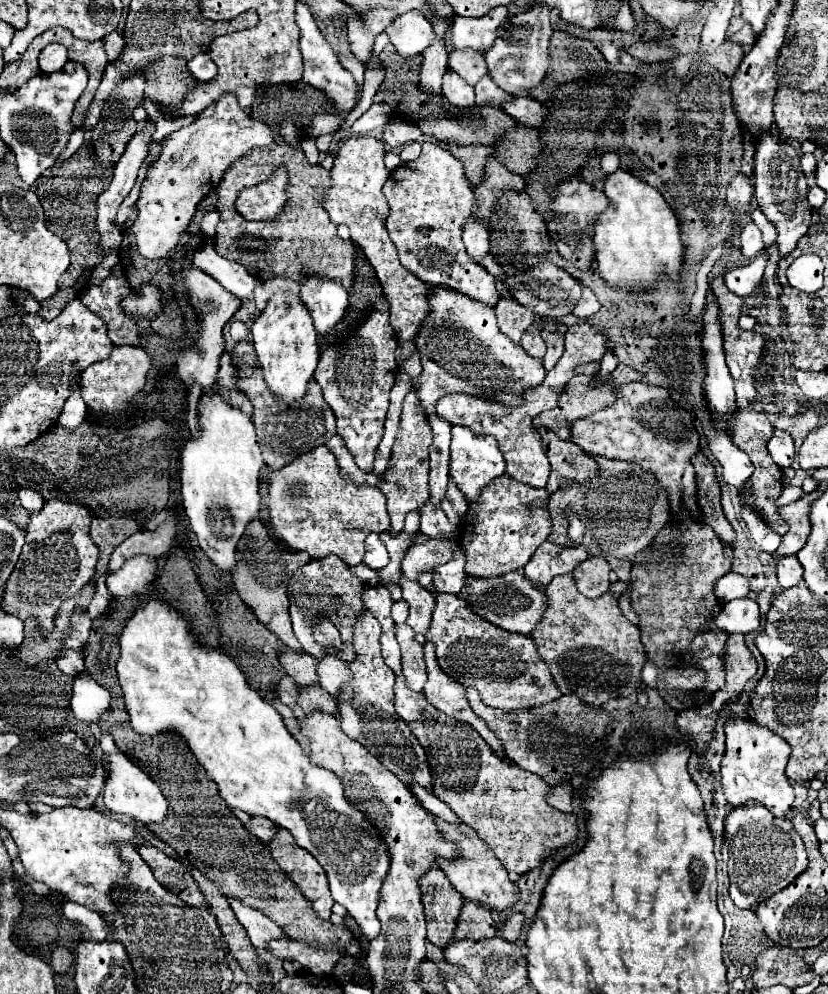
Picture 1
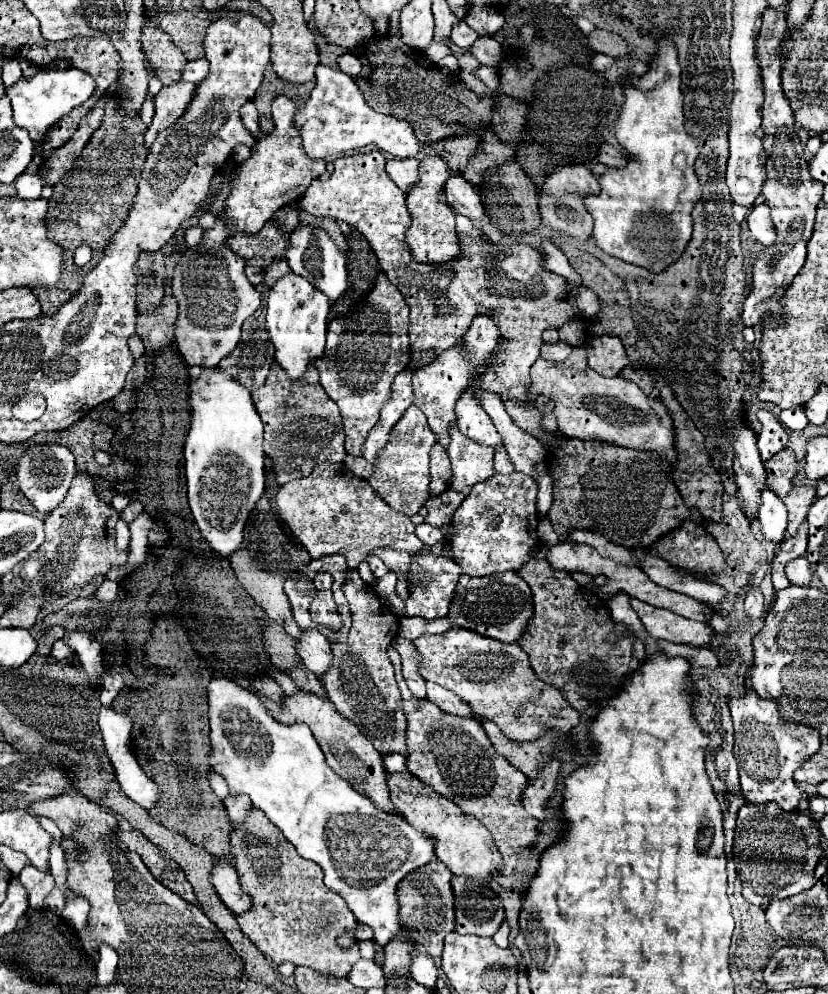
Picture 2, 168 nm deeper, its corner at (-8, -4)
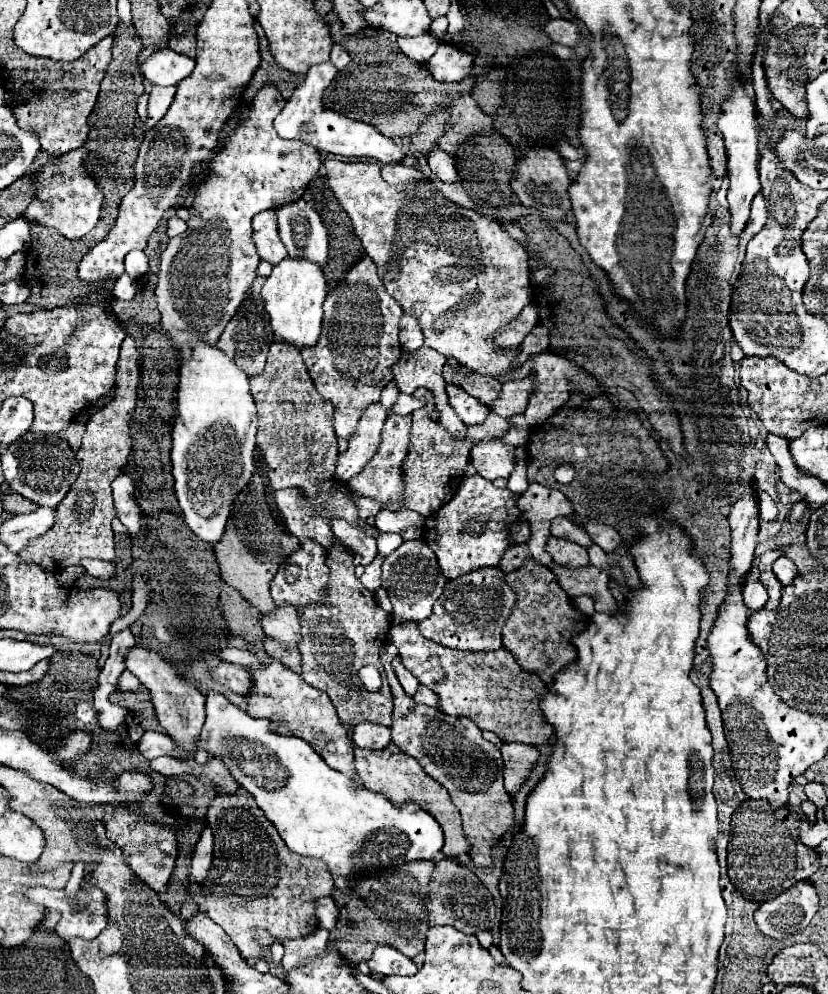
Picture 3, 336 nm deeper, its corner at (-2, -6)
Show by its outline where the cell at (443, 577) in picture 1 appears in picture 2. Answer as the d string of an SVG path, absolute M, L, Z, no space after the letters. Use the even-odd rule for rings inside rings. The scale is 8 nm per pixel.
M431 552L411 554L411 564L407 568L409 598L405 600L405 612L403 612L403 616L421 616L425 620L435 620L435 618L447 616L449 604L451 604L451 598L453 598L453 590L457 586L461 570L453 560L437 556L435 558L439 559L433 560ZM443 573L447 573L447 576Z

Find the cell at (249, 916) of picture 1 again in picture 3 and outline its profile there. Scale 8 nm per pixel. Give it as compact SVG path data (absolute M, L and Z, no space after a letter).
M209 828L203 830L193 860L191 860L191 876L197 884L203 884L213 868L213 834Z

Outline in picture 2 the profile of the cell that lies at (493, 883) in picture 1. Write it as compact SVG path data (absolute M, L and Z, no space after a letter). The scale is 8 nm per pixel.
M409 772L387 776L387 786L395 810L415 828L435 836L435 856L455 876L469 876L489 882L489 878L497 874L501 854L495 848L487 828L475 816L467 816L465 812L461 812L461 808L457 808L457 804L453 804L445 796L439 796L437 792L433 792L433 788L425 786Z

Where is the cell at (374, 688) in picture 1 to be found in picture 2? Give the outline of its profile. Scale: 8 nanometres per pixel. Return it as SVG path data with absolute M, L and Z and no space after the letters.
M355 568L347 570L343 594L349 602L353 624L347 640L339 642L337 638L329 638L329 644L333 646L333 668L329 668L325 676L319 676L319 680L327 692L327 698L345 718L357 724L361 734L373 742L375 750L407 754L407 720L401 708L401 692L393 678L393 666L387 658L387 648L399 632L399 618L381 598L375 596L373 586L365 584L359 578Z

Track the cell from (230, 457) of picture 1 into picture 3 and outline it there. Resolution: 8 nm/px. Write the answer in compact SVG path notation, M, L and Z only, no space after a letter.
M195 346L189 362L181 366L179 372L179 392L177 392L177 418L173 424L173 478L175 478L175 494L179 506L183 510L183 518L187 526L201 540L209 544L217 544L233 508L237 494L247 486L255 472L255 434L257 434L257 410L249 392L249 378L235 366L231 358L219 352L213 346Z

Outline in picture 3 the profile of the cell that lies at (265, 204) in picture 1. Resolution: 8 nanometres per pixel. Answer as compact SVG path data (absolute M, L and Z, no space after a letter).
M265 86L261 92L257 92L251 104L251 116L235 128L235 132L227 138L225 148L213 158L211 174L199 186L195 202L189 208L191 218L187 220L187 232L171 238L165 252L161 254L159 282L155 288L155 296L159 296L157 308L161 312L161 326L177 348L181 348L183 344L189 344L191 348L197 344L217 344L227 322L243 304L245 294L257 276L255 270L259 264L259 256L253 242L251 218L261 210L281 208L283 204L297 202L311 178L319 172L319 150L299 140L283 140L275 132L273 120L283 110L283 106L285 100L275 86Z

